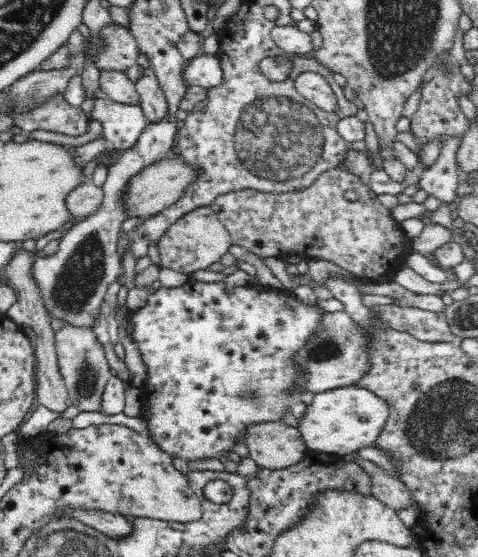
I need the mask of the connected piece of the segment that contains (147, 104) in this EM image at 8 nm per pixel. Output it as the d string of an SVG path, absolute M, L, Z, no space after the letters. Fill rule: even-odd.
M140 52L136 65L141 67L141 77L134 85L140 96L143 115L149 121L166 118L168 105L148 56Z

